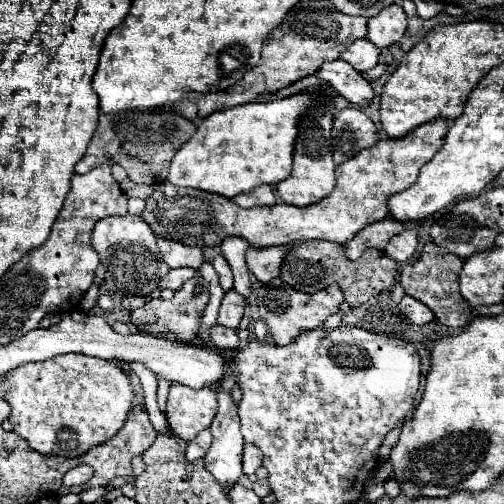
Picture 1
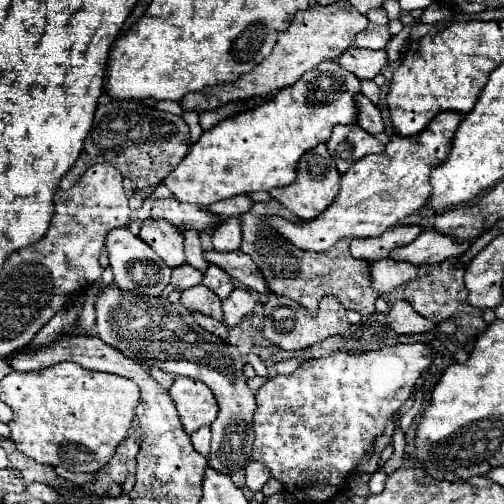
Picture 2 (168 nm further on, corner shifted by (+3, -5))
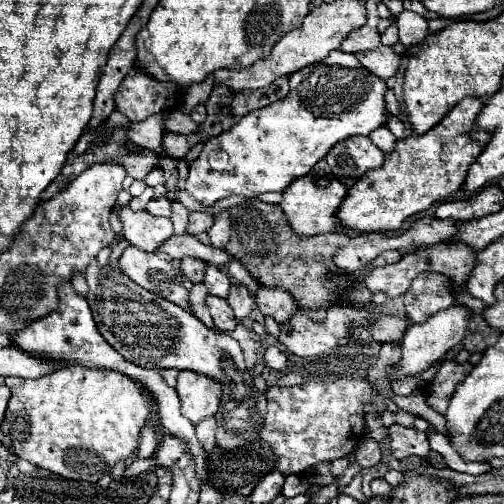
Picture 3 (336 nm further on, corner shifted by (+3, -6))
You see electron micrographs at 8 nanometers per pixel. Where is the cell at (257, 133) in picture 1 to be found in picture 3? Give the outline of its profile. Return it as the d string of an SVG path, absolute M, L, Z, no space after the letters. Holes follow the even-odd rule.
M335 49L327 55L327 59L323 59L323 63L303 67L303 71L291 75L289 81L291 81L291 89L287 97L263 109L251 111L247 117L243 117L237 125L233 125L223 135L205 141L203 151L189 167L189 177L185 185L185 191L189 195L193 195L203 205L213 205L215 201L227 195L257 197L267 191L283 193L293 179L307 175L313 169L313 165L329 153L333 145L353 135L369 135L371 131L387 125L387 117L389 117L385 105L387 83L377 75L373 75L371 71L367 71L353 53Z

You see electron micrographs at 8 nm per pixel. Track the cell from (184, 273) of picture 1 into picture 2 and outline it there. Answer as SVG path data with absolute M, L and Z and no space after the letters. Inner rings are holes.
M183 264L183 266L175 268L173 276L171 276L171 284L175 286L175 290L187 290L195 284L201 284L201 280L203 280L203 274L189 264Z

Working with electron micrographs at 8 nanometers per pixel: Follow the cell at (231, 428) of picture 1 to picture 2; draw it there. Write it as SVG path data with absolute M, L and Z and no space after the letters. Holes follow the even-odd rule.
M105 288L95 302L95 310L95 332L105 344L119 348L127 358L133 358L139 364L149 364L169 374L189 376L211 388L219 404L219 416L211 424L213 442L209 466L227 476L245 468L251 460L251 414L255 410L255 398L245 386L245 362L239 350L229 342L215 338L211 332L205 332L195 322L193 314L187 314L179 304L171 304L161 296L137 296L119 288Z

